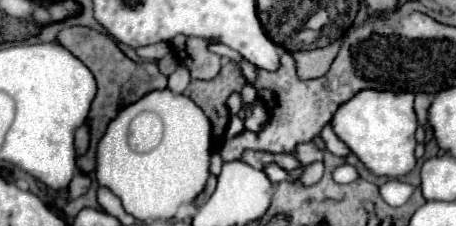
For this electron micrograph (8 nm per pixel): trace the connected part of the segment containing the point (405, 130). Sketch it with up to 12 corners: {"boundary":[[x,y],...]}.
{"boundary":[[362,89],[330,121],[374,175],[416,165],[412,93]]}

